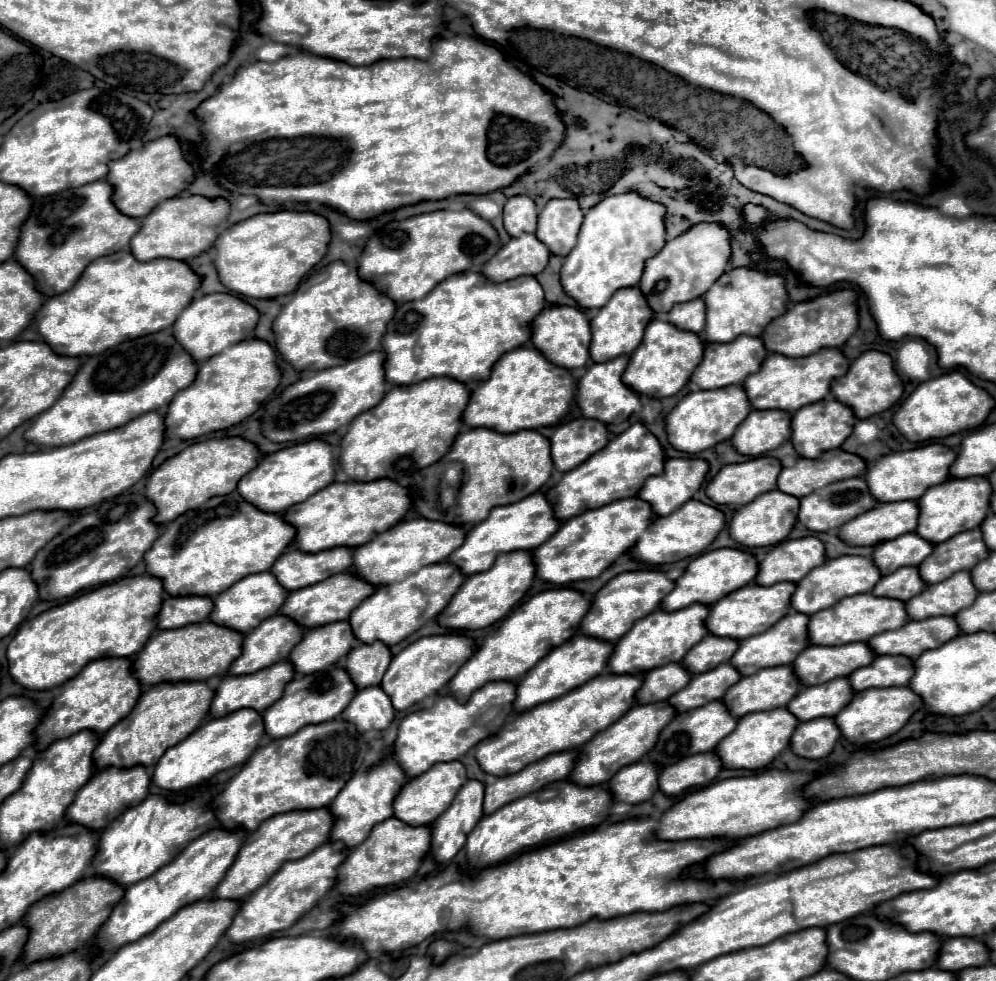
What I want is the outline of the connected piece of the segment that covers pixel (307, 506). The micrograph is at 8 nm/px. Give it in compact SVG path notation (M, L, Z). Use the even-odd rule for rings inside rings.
M375 480L375 482L333 482L309 496L305 502L293 504L283 512L283 520L295 528L295 538L291 546L301 552L315 554L321 550L331 550L337 546L357 548L367 540L375 538L379 532L397 524L411 502L407 500L407 490L391 480Z

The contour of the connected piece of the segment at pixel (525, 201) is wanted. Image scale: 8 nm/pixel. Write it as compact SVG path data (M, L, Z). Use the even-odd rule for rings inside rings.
M511 196L505 202L505 206L503 206L503 226L505 226L509 236L521 236L523 232L533 234L535 224L537 224L537 206L535 206L535 202L531 198L527 198L527 196Z

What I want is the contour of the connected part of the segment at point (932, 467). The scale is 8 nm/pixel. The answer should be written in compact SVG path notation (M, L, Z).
M927 444L905 452L891 452L881 456L877 462L867 466L865 482L869 492L879 502L899 502L899 500L919 500L931 484L939 484L939 480L949 480L947 468L955 460L955 452L941 444Z

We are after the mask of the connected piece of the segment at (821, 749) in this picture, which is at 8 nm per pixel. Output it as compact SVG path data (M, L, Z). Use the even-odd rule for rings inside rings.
M811 720L811 724L797 724L789 746L791 750L809 760L825 758L839 738L839 730L833 720Z

